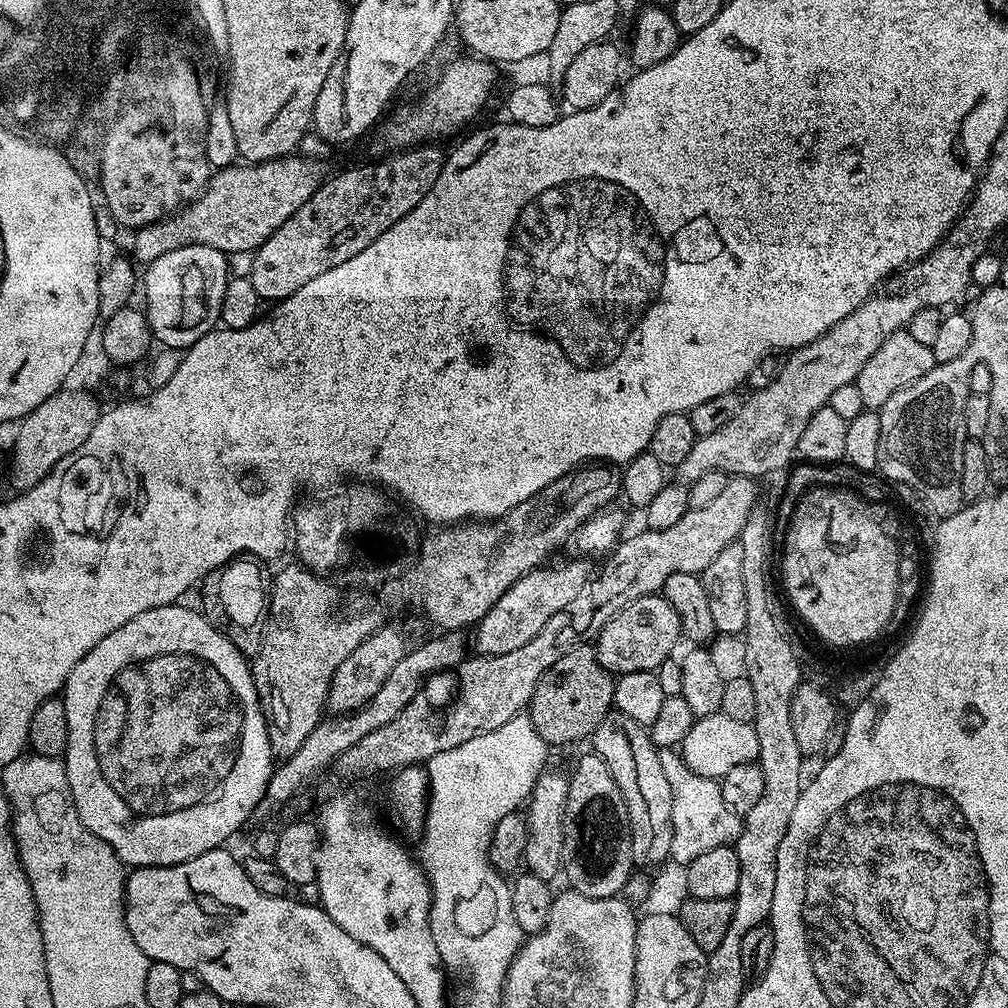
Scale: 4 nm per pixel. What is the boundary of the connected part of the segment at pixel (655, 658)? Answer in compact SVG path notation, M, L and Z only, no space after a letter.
M653 594L618 610L594 637L594 647L598 662L608 673L625 676L631 672L655 672L675 653L672 651L679 640L682 640L680 619L674 606L663 595Z

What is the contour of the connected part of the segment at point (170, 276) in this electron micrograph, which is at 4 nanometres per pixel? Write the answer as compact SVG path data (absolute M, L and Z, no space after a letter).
M191 244L170 254L162 254L150 266L152 272L152 312L150 323L157 345L187 350L198 338L202 338L220 324L222 294L230 279L229 257L214 246Z

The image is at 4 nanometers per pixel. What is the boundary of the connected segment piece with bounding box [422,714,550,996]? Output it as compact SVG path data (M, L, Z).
M521 714L510 718L510 722L505 722L504 725L498 726L498 730L490 730L486 734L478 734L474 738L470 738L470 742L462 742L462 746L454 746L454 750L446 750L442 754L434 754L434 758L430 758L426 762L430 795L428 798L428 816L424 820L424 831L422 833L422 841L424 840L422 867L428 873L428 882L432 885L430 930L434 934L434 946L438 946L441 965L452 969L456 964L464 964L464 972L472 972L471 980L466 982L466 988L471 990L472 996L496 996L496 992L502 994L504 979L510 970L510 962L516 957L520 945L526 939L524 931L520 929L517 920L514 919L512 890L509 881L494 867L490 860L490 838L494 834L494 826L498 826L498 822L502 822L502 818L506 818L506 814L517 811L532 795L536 779L546 770L547 764L544 763L548 760L548 752L550 752L550 745L542 738L538 738L538 730L534 730L532 719L527 714Z

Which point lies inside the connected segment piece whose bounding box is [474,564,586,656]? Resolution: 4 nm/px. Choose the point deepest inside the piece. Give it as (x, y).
(527, 606)

